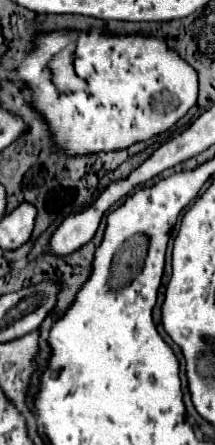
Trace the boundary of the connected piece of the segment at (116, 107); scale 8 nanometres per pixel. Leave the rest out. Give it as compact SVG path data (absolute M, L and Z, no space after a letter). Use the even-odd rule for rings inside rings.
M54 31L50 35L38 35L36 49L20 63L18 77L28 83L26 101L30 101L40 111L44 111L44 117L46 117L48 125L52 127L56 145L70 155L116 151L116 149L126 149L132 143L146 141L146 139L170 129L180 117L186 115L186 111L196 103L196 97L198 97L196 71L192 67L188 67L188 63L184 63L184 59L176 57L176 53L166 47L164 39L142 37L142 35L114 37L108 33L100 35L100 31L92 31L92 33ZM70 43L76 43L74 69L76 69L78 77L86 79L86 89L62 93L52 83L48 61L52 59L52 55L56 55L60 49L64 49Z

